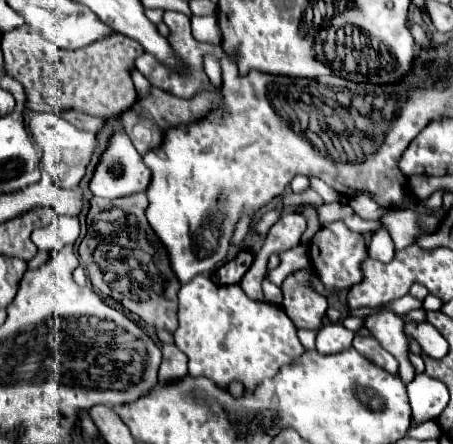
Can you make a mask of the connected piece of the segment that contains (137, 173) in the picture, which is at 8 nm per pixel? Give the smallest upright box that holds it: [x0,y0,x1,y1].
[91,132,151,198]

